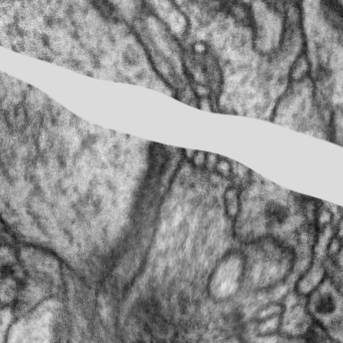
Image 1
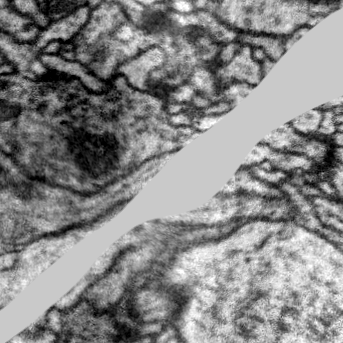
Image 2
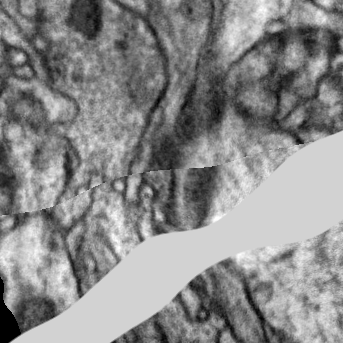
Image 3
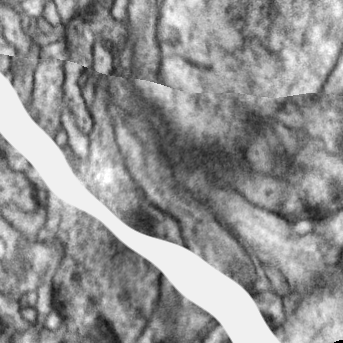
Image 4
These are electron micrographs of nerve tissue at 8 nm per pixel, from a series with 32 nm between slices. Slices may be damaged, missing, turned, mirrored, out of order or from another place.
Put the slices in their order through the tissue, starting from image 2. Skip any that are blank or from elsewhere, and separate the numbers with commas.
2, 4, 3, 1

